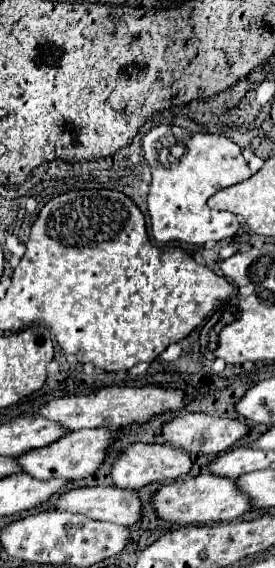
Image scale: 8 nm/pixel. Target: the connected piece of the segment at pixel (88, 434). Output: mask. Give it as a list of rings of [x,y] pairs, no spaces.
[[[106,427],[100,429],[80,429],[80,431],[72,431],[62,435],[60,439],[56,439],[54,443],[46,445],[46,447],[38,447],[32,451],[26,451],[22,455],[16,457],[16,463],[20,465],[20,469],[24,473],[28,473],[34,479],[40,481],[48,481],[48,479],[82,479],[92,475],[98,465],[104,459],[104,451],[110,443],[110,439],[116,435],[116,431],[110,431]]]

